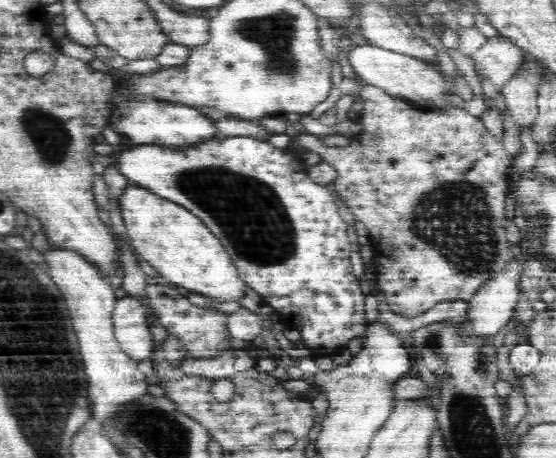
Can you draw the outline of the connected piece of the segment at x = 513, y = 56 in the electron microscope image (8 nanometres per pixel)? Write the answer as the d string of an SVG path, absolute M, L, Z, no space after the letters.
M508 37L487 38L486 43L476 49L474 55L474 71L480 77L486 77L502 95L509 80L522 64L523 56L518 47Z

